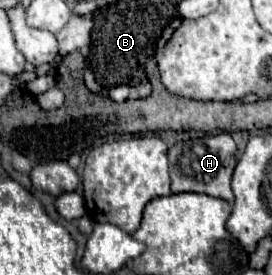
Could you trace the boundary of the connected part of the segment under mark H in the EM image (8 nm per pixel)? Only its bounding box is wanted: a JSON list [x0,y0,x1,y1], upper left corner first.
[169,133,235,203]

